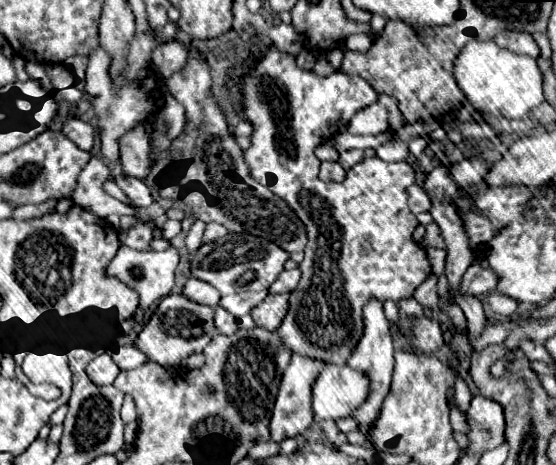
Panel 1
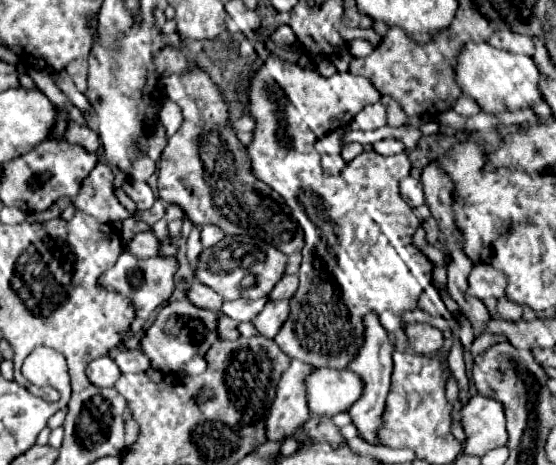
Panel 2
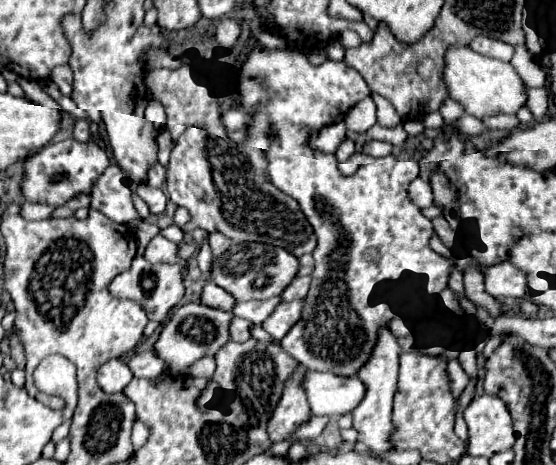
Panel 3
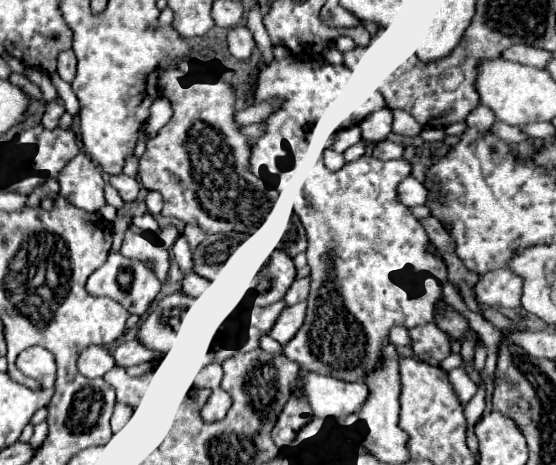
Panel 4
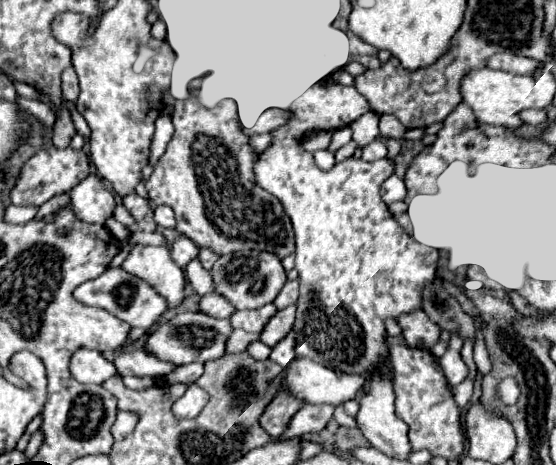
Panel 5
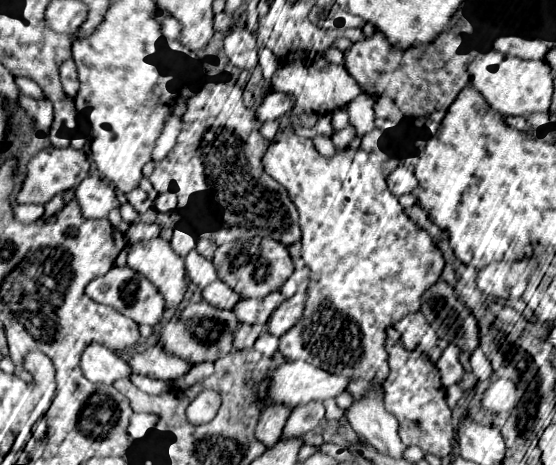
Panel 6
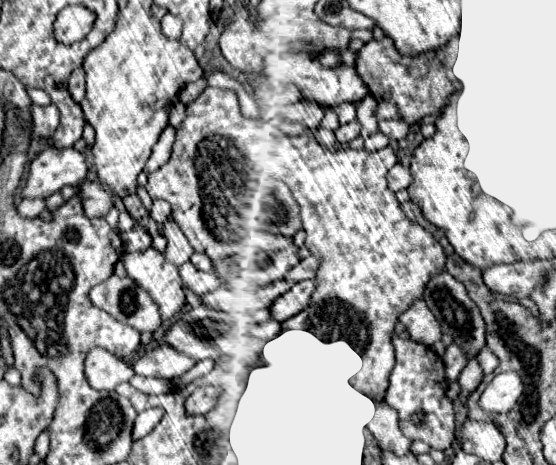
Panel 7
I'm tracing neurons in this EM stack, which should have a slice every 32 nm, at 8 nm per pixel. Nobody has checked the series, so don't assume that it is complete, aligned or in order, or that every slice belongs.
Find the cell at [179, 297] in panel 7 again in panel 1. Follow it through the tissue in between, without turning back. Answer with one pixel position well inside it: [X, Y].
[138, 238]

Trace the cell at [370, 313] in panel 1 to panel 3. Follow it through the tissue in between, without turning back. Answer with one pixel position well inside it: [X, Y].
[372, 417]

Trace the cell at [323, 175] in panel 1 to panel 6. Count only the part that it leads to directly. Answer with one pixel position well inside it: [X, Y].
[324, 145]

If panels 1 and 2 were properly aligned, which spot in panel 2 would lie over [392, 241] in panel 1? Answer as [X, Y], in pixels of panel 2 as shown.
[390, 243]

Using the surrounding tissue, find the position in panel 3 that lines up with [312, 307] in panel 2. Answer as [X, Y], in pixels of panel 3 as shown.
[321, 310]

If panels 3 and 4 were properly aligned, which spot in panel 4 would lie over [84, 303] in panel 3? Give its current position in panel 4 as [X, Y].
[64, 299]

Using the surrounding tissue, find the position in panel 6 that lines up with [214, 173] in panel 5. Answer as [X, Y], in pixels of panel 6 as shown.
[222, 161]

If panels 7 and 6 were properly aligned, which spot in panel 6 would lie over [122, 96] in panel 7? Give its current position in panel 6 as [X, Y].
[118, 92]

